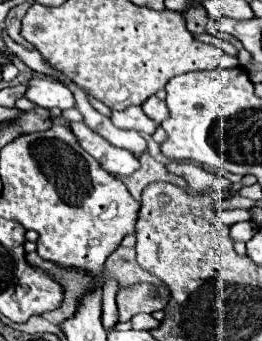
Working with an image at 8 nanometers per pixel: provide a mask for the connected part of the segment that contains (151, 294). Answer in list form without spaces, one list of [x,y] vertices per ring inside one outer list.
[[[139,282],[127,288],[121,288],[117,292],[117,308],[119,308],[119,322],[131,320],[139,312],[153,314],[157,310],[163,310],[171,298],[171,292],[167,286],[153,286],[149,282]]]

